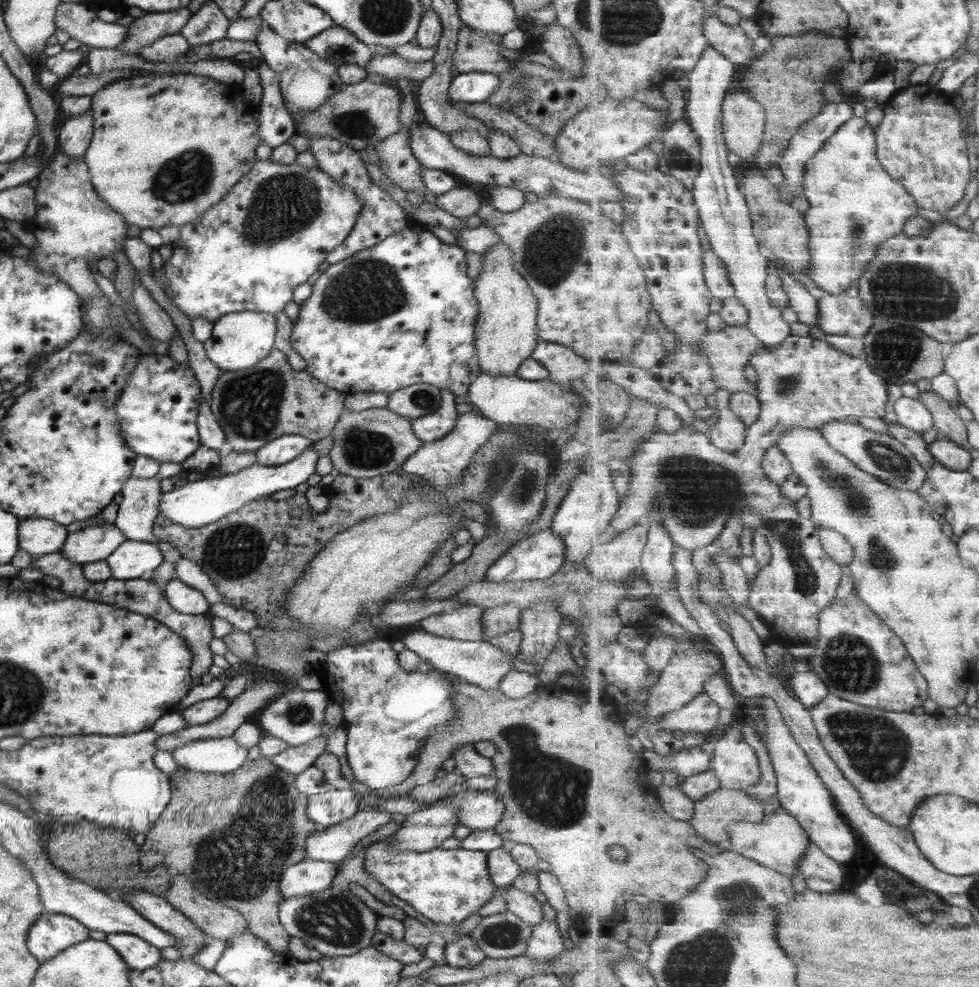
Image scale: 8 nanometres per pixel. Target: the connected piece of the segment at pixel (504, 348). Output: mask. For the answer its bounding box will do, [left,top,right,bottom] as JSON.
[472,241,536,377]

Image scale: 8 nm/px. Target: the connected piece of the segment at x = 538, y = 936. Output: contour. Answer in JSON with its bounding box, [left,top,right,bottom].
[523,919,566,966]

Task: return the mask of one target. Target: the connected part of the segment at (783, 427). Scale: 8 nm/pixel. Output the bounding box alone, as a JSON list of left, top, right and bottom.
[608,335,890,648]

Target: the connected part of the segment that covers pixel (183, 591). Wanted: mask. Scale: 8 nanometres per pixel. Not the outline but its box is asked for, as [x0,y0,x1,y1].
[162,578,210,614]

